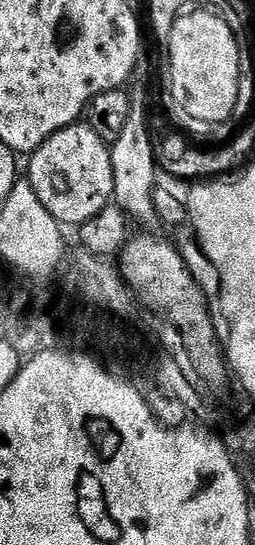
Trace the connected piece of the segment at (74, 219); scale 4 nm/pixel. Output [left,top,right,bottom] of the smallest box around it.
[28,125,114,225]

